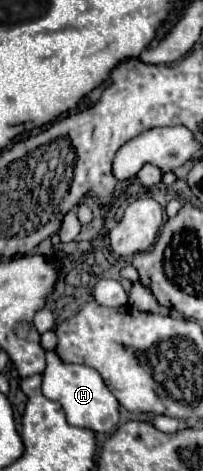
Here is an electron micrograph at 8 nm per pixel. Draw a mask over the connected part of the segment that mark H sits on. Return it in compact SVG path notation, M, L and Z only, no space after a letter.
M54 351L46 353L46 371L42 381L42 393L48 399L60 401L66 413L66 421L72 427L90 429L94 433L110 433L118 425L118 401L104 385L102 377L96 373L96 369L86 365L70 365L62 363L60 357Z

